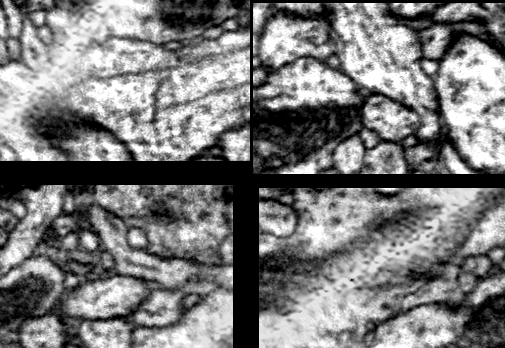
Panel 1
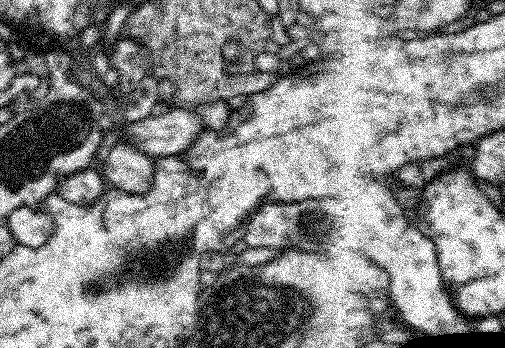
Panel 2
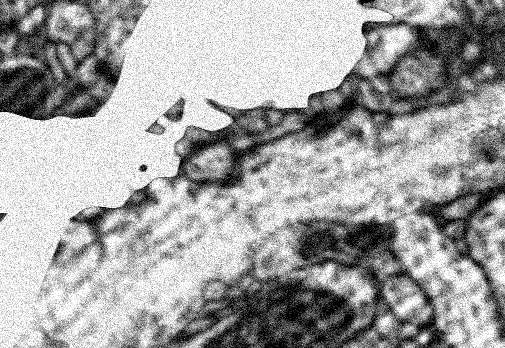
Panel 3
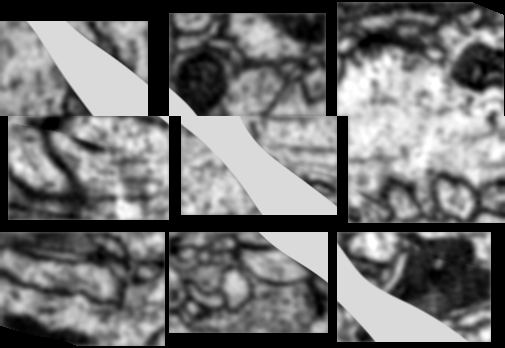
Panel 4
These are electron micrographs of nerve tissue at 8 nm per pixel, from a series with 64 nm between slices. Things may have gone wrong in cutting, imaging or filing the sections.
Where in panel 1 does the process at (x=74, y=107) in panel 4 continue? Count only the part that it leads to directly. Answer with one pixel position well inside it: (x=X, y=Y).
(x=437, y=40)

